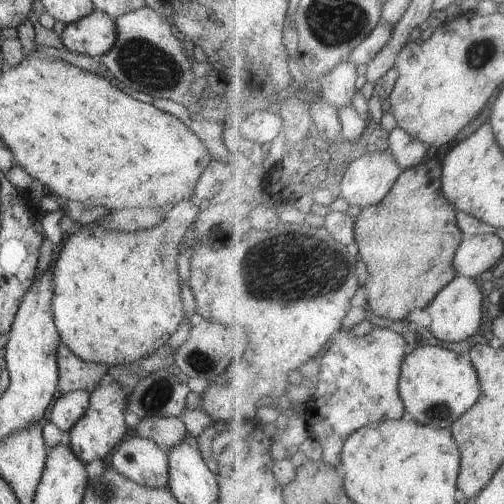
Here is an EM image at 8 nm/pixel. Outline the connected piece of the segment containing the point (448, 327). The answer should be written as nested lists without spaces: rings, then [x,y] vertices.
[[[459,274],[454,282],[439,292],[429,308],[434,319],[430,328],[433,336],[444,342],[461,343],[479,334],[484,322],[484,302],[486,294],[482,292],[481,280]]]

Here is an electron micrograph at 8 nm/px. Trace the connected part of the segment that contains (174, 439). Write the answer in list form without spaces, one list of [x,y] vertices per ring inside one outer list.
[[[180,417],[142,418],[136,428],[132,430],[137,432],[138,437],[153,440],[167,450],[180,444],[186,438],[186,434],[189,434]]]

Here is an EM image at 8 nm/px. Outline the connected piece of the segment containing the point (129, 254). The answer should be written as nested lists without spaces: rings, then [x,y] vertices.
[[[182,200],[165,214],[160,224],[148,230],[127,233],[106,230],[100,224],[92,223],[68,236],[52,274],[52,316],[61,342],[78,358],[110,367],[132,364],[167,344],[185,319],[176,260],[182,240],[199,214],[199,206],[190,200]]]

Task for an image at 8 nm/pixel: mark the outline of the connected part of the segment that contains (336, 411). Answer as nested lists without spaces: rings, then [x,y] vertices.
[[[375,327],[374,330],[364,336],[356,336],[351,328],[342,328],[320,357],[322,364],[321,373],[318,376],[318,389],[308,404],[307,410],[312,416],[313,439],[318,440],[324,450],[322,460],[335,467],[343,468],[344,446],[354,432],[360,428],[374,424],[378,420],[386,421],[390,418],[402,420],[408,417],[407,404],[401,393],[401,378],[403,364],[406,362],[406,337],[401,332],[392,328]]]

